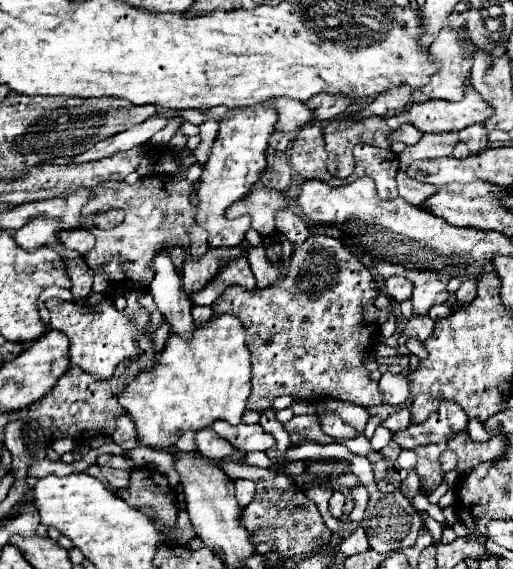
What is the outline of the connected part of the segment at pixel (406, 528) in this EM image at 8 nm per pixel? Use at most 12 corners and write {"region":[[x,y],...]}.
{"region":[[400,491],[370,501],[362,527],[370,547],[392,553],[412,547],[422,529],[418,511]]}

